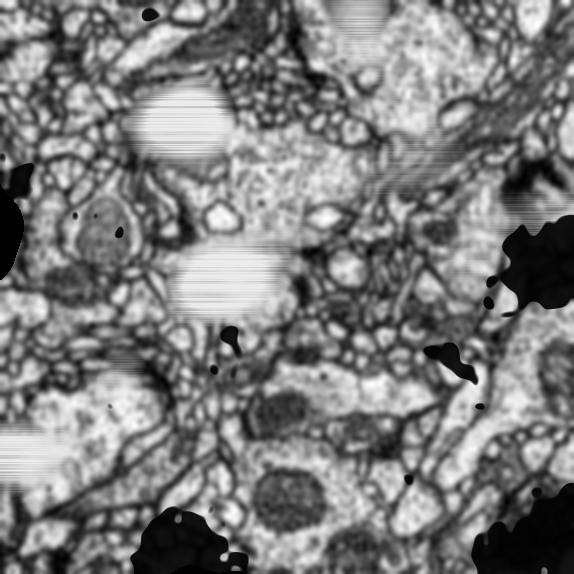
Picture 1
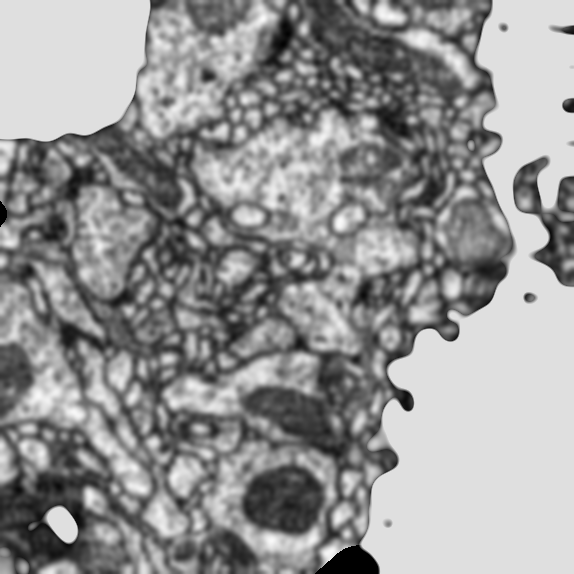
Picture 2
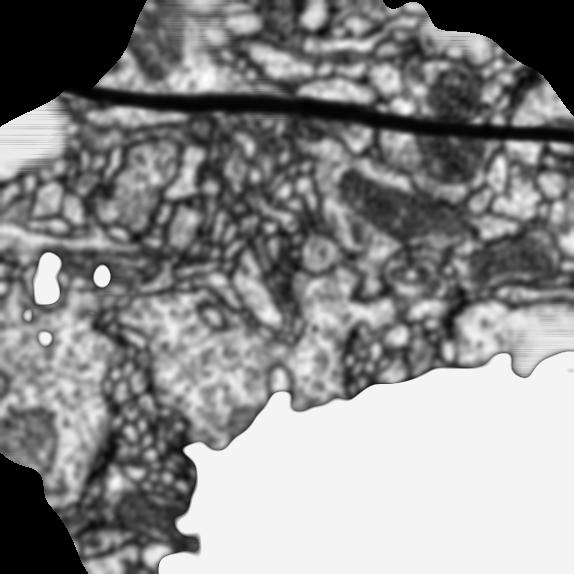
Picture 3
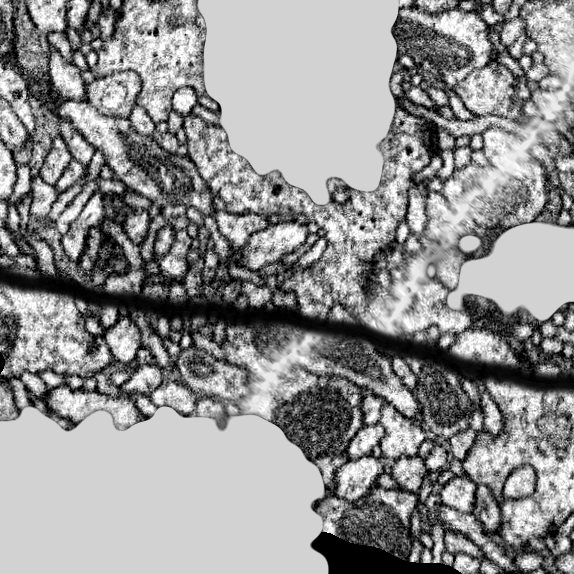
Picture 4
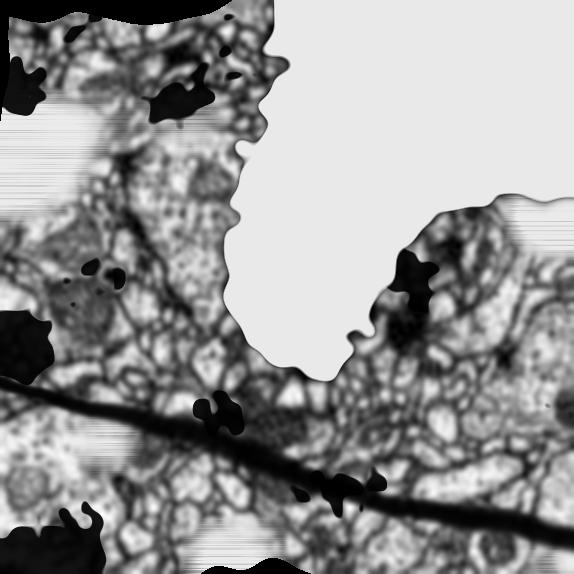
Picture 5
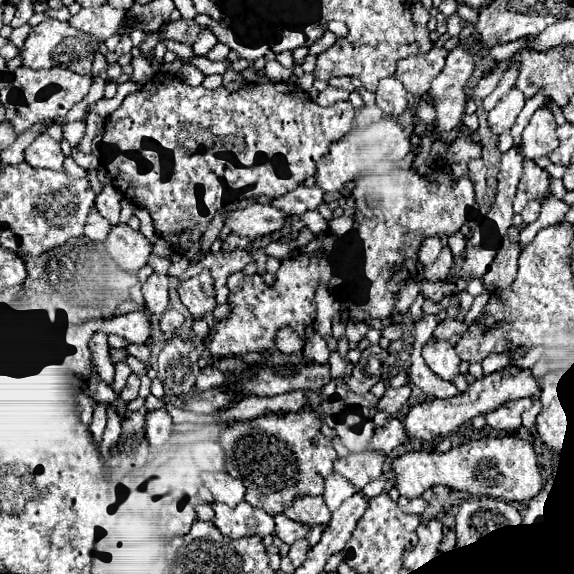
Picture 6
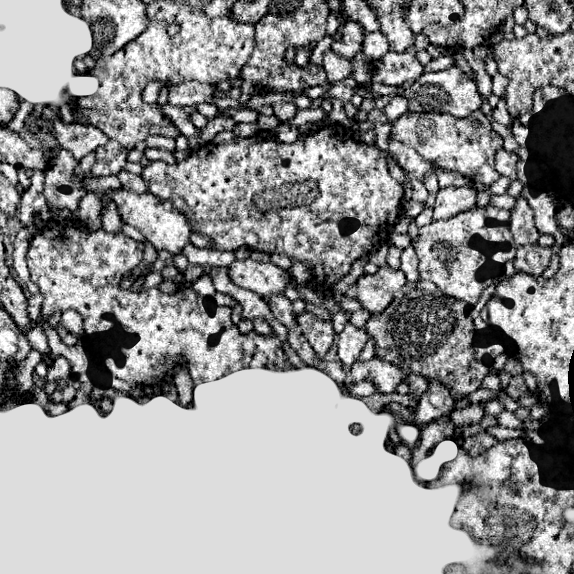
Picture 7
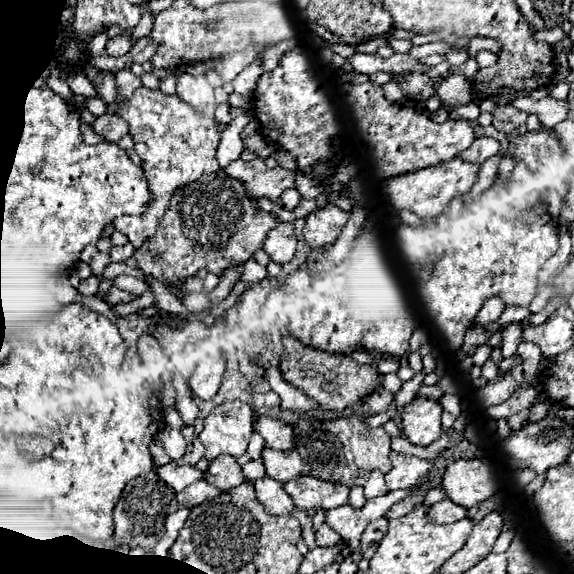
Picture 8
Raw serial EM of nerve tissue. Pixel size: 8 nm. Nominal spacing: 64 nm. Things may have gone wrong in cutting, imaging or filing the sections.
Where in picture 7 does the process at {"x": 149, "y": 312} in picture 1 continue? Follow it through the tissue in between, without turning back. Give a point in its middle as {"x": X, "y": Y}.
{"x": 375, "y": 292}

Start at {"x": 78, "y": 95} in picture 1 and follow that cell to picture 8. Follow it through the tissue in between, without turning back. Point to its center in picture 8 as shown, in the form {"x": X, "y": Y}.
{"x": 182, "y": 34}

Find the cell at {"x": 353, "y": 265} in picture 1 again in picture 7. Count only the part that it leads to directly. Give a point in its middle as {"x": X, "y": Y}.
{"x": 265, "y": 278}

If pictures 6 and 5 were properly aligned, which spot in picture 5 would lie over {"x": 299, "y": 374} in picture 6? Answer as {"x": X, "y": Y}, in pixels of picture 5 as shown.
{"x": 301, "y": 440}

